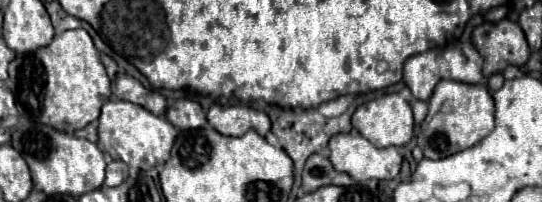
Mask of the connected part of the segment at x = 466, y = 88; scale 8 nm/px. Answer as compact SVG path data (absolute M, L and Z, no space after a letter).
M442 79L428 101L428 115L420 125L420 133L416 137L418 147L428 159L450 157L458 151L464 151L484 139L494 129L494 99L484 83L460 83Z

